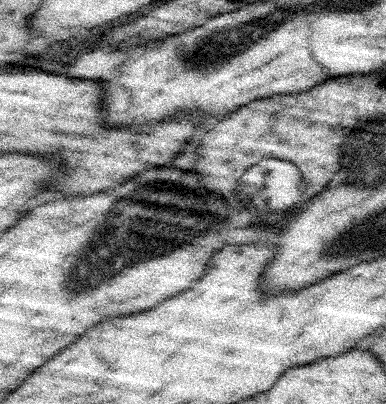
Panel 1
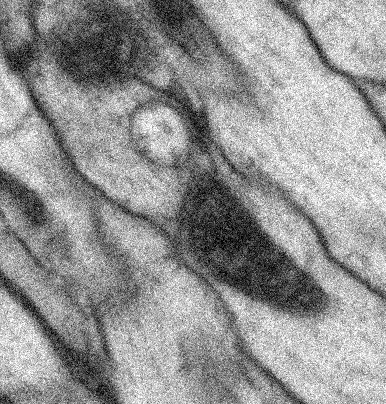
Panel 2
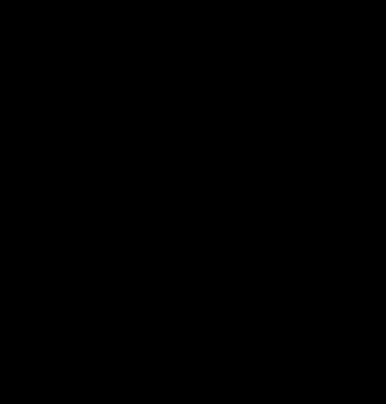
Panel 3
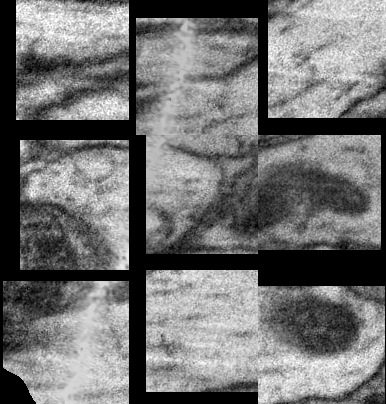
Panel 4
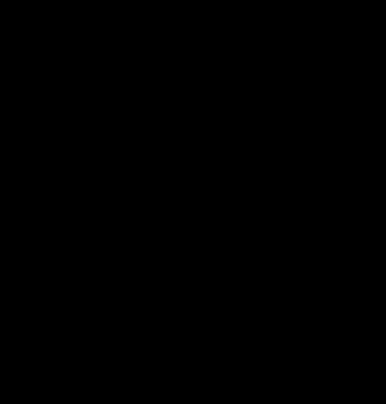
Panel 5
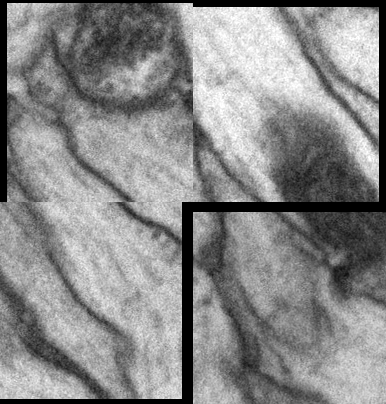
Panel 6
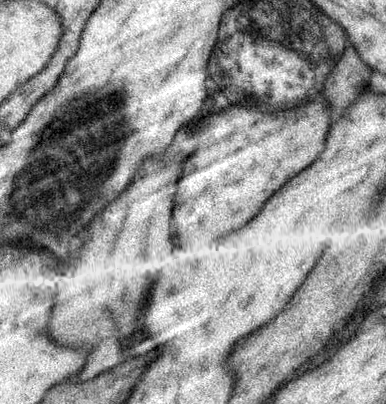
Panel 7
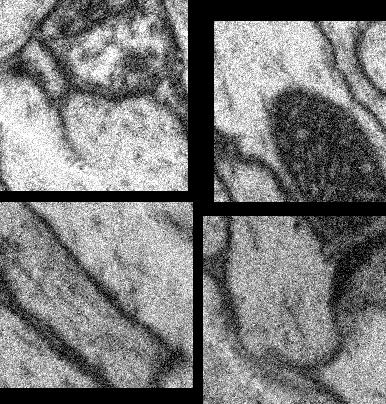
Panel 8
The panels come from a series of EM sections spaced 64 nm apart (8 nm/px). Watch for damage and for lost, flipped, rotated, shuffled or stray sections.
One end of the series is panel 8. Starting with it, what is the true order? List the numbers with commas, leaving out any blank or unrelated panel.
8, 7, 6, 4, 2, 1

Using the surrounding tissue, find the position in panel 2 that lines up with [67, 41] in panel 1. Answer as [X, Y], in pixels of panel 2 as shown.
[72, 367]

